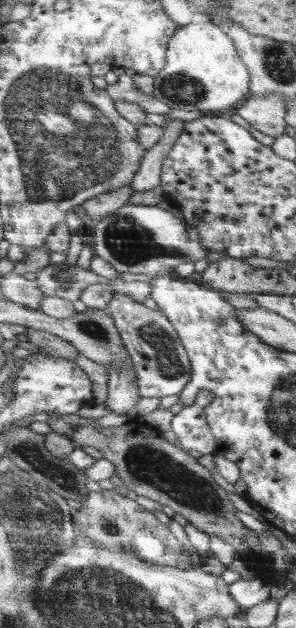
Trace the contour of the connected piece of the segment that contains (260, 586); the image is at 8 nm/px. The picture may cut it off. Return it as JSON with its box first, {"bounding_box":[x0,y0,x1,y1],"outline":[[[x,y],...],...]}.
{"bounding_box":[231,575,272,611],"outline":[[[258,575],[250,580],[241,578],[231,585],[234,601],[247,611],[272,598],[272,586],[265,577]]]}

